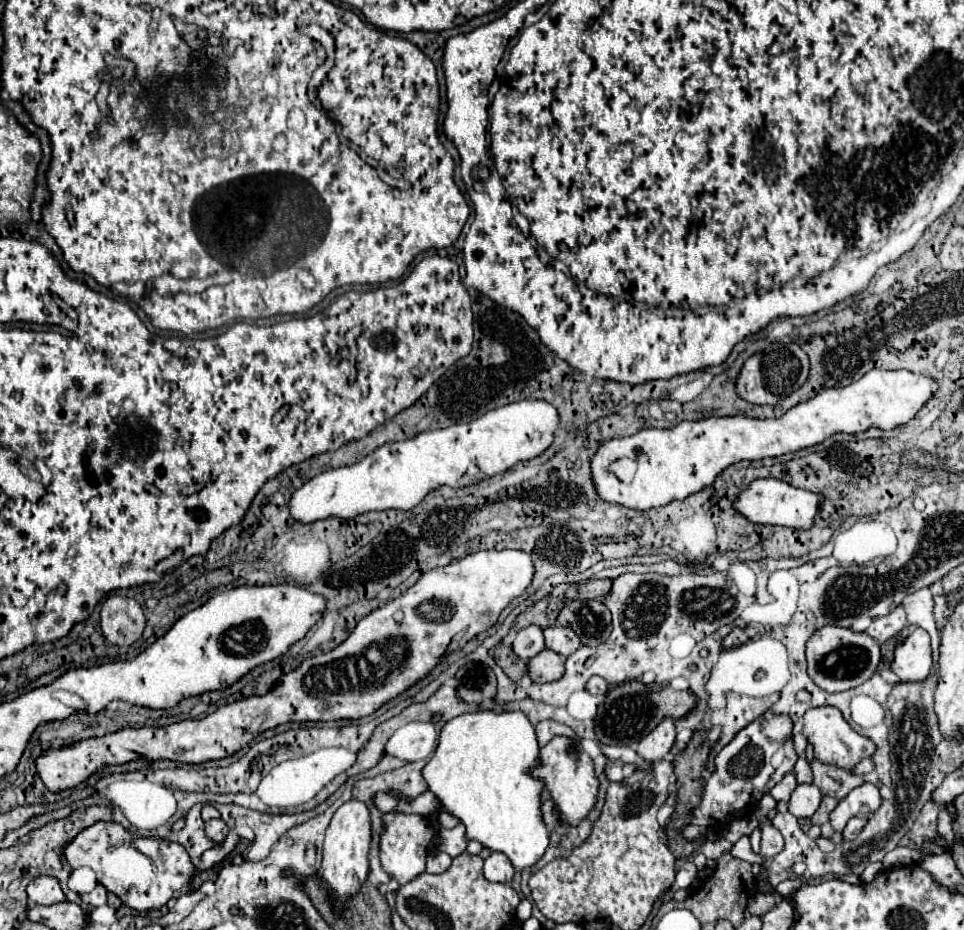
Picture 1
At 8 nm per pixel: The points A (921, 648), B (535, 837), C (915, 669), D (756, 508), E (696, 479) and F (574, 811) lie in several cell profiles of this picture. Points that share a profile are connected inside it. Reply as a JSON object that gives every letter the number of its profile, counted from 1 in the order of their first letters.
{"A":1,"B":2,"C":1,"D":3,"E":4,"F":5}

